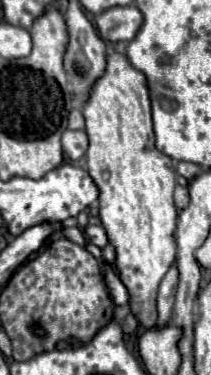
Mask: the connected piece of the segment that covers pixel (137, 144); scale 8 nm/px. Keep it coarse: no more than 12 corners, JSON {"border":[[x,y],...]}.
{"border":[[107,55],[83,115],[99,217],[143,327],[173,245],[175,161],[147,77]]}

